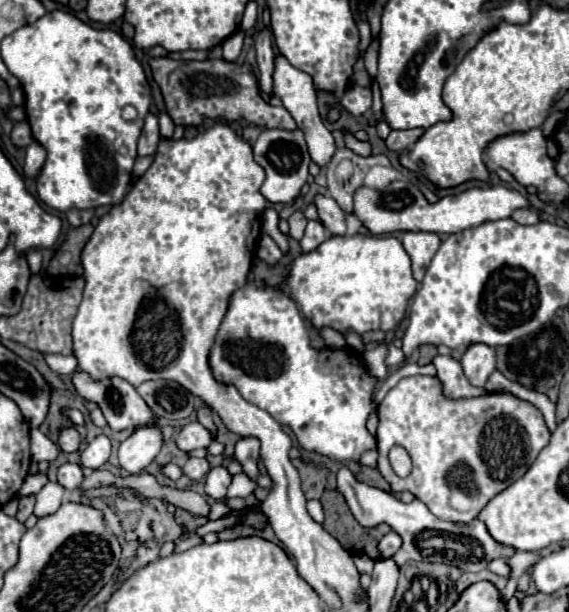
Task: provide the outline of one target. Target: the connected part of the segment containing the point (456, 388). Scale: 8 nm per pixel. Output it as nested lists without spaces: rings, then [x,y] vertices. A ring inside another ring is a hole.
[[[437,355],[433,359],[433,365],[437,367],[437,379],[443,383],[445,395],[459,399],[459,397],[475,397],[475,395],[485,395],[484,388],[473,387],[467,377],[463,375],[461,363],[451,357],[451,355]]]

